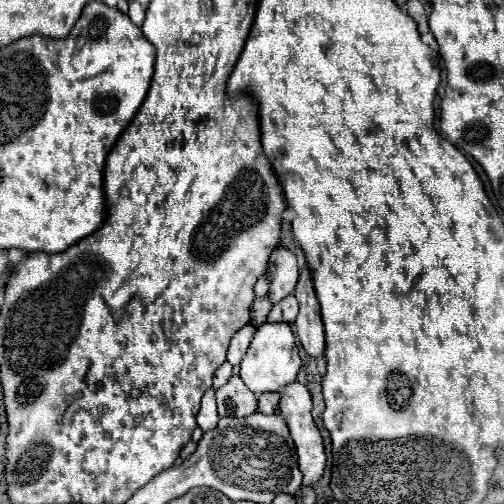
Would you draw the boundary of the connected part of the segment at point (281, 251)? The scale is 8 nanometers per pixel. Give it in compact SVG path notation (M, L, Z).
M278 247L276 253L270 257L268 273L272 277L272 285L268 291L268 299L272 303L282 301L284 297L294 293L296 281L298 281L298 265L296 265L296 255L284 247Z

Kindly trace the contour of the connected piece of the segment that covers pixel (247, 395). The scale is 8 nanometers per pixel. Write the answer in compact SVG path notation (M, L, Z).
M232 375L226 385L216 389L220 417L248 417L258 409L258 397L244 385L240 375Z

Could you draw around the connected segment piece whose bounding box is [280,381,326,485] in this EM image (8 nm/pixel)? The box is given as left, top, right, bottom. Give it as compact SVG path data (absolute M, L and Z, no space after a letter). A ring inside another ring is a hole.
M290 383L288 387L284 387L282 397L280 397L280 415L284 417L284 421L288 423L290 435L296 443L296 453L298 453L298 465L300 471L304 473L304 485L314 485L316 481L322 479L324 475L324 467L326 467L326 453L324 453L324 443L322 437L318 433L318 427L310 415L312 411L312 399L308 389L302 383Z

